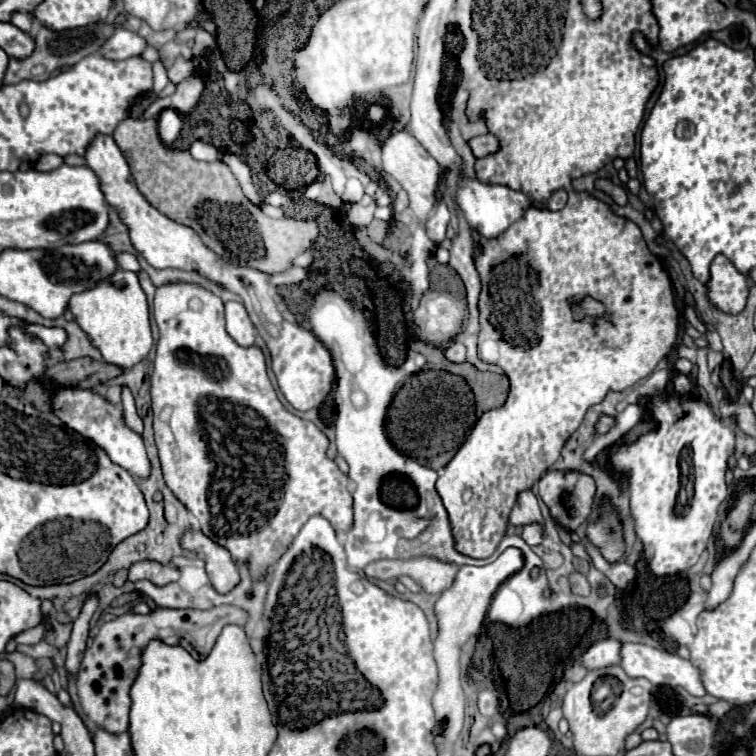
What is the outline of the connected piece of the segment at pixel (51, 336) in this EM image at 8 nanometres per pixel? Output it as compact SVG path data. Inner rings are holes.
M26 325L28 335L38 335L52 351L52 357L60 357L60 345L66 341L66 333L62 329L48 329L42 325Z

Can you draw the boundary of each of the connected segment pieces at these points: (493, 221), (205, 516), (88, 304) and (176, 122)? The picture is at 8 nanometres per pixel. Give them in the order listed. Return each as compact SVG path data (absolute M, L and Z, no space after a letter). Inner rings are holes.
M462 179L458 183L456 197L458 197L460 207L464 209L468 225L472 229L478 229L484 237L494 237L494 235L506 231L516 219L520 219L528 211L528 207L534 205L534 201L530 201L520 191L514 191L506 185L484 185L476 179Z
M174 283L174 285L164 285L160 289L156 289L156 297L154 297L154 319L156 325L160 329L160 337L158 337L158 345L156 345L156 361L154 361L154 373L152 373L152 411L154 411L154 433L156 433L156 445L158 445L158 453L160 453L160 463L162 463L162 473L164 473L164 481L166 485L172 489L172 493L180 499L180 503L196 517L198 521L198 529L208 535L212 541L216 541L218 545L226 547L232 557L238 559L246 559L252 571L252 577L262 577L262 573L266 571L266 567L272 563L272 559L276 559L276 543L278 541L292 541L296 537L296 531L308 521L308 517L320 513L326 519L330 519L334 523L334 527L344 533L350 525L352 525L352 497L348 493L348 477L336 467L336 463L332 459L326 457L326 449L328 449L328 439L326 435L312 423L306 419L300 419L298 415L286 411L282 407L282 403L276 397L276 391L268 379L266 373L266 359L262 355L262 351L258 347L240 347L228 333L224 327L224 303L212 293L206 291L200 285L192 285L192 283Z
M118 269L110 281L104 281L102 285L98 285L98 289L74 295L70 299L70 311L74 313L80 329L88 335L90 343L102 353L106 363L130 369L140 363L154 346L148 319L148 303L136 273Z
M164 109L158 117L158 133L160 139L164 141L164 145L172 145L176 141L176 137L180 135L180 129L184 125L184 117L174 111L174 109Z

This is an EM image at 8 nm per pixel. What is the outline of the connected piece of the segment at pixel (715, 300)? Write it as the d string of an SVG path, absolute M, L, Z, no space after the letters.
M716 255L710 265L710 279L704 283L708 301L722 313L736 315L748 301L750 279L740 273L724 255Z

